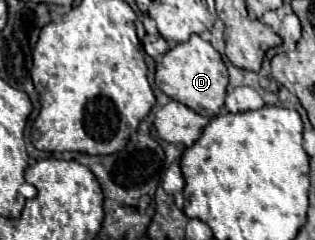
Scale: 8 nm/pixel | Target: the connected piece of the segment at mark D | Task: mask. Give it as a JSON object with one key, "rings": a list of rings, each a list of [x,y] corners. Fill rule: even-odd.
{"rings":[[[193,34],[187,42],[175,44],[157,64],[155,72],[155,84],[173,100],[189,106],[201,116],[213,118],[221,112],[225,94],[227,94],[227,70],[221,60],[221,54],[205,42],[201,36]]]}

